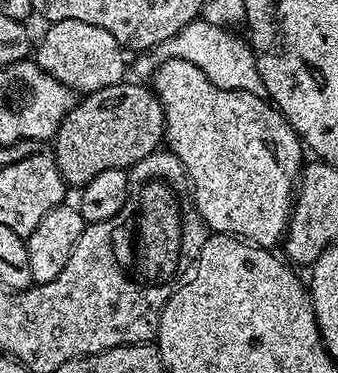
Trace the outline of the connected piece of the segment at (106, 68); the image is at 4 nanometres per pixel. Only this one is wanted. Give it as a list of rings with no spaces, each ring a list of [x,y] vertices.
[[[57,20],[49,23],[47,27],[44,37],[41,40],[39,37],[34,48],[36,65],[67,88],[71,88],[73,93],[87,94],[102,90],[125,79],[126,52],[114,38],[114,34],[102,30],[102,26],[90,26],[90,22],[73,20]]]

